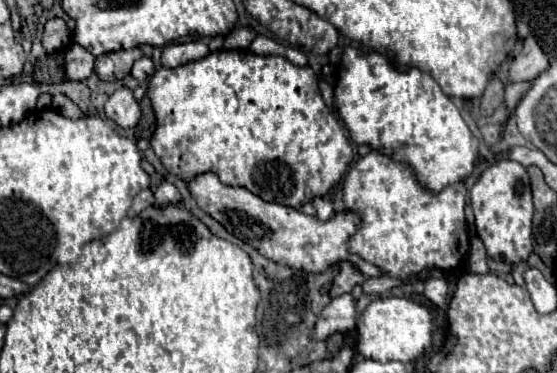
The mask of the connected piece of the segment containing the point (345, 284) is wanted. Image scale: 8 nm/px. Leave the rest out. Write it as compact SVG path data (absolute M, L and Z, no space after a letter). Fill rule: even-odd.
M349 261L341 263L341 271L337 273L333 287L331 287L331 297L339 297L343 293L349 293L355 285L363 285L365 283L365 275Z

